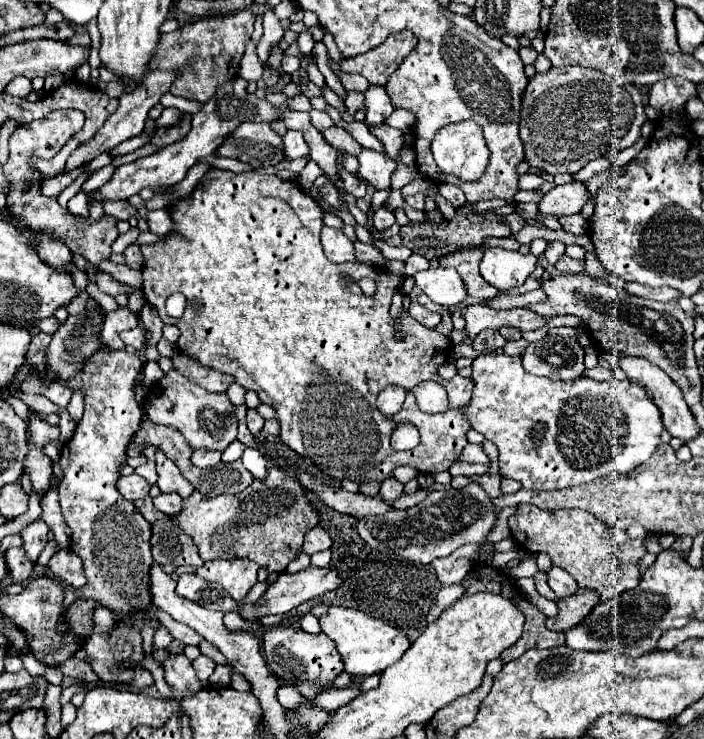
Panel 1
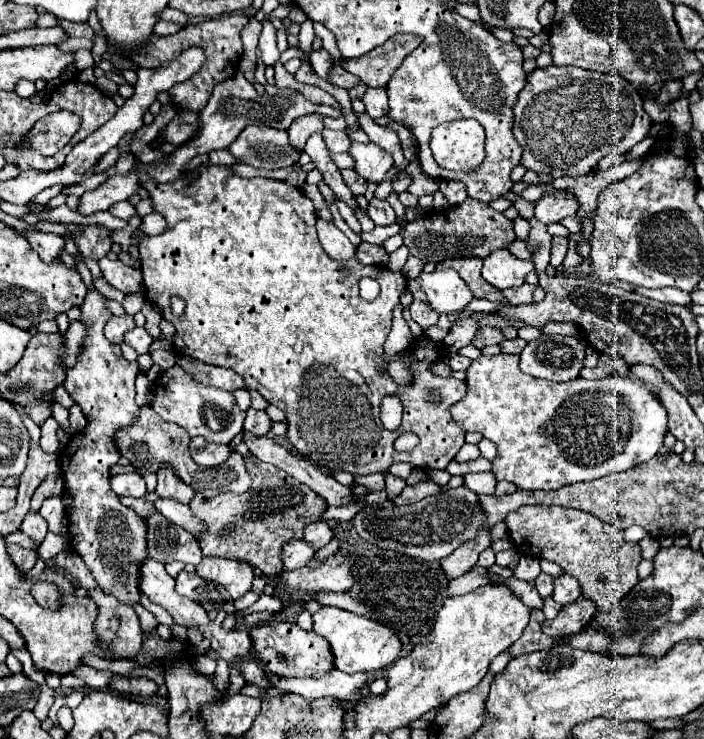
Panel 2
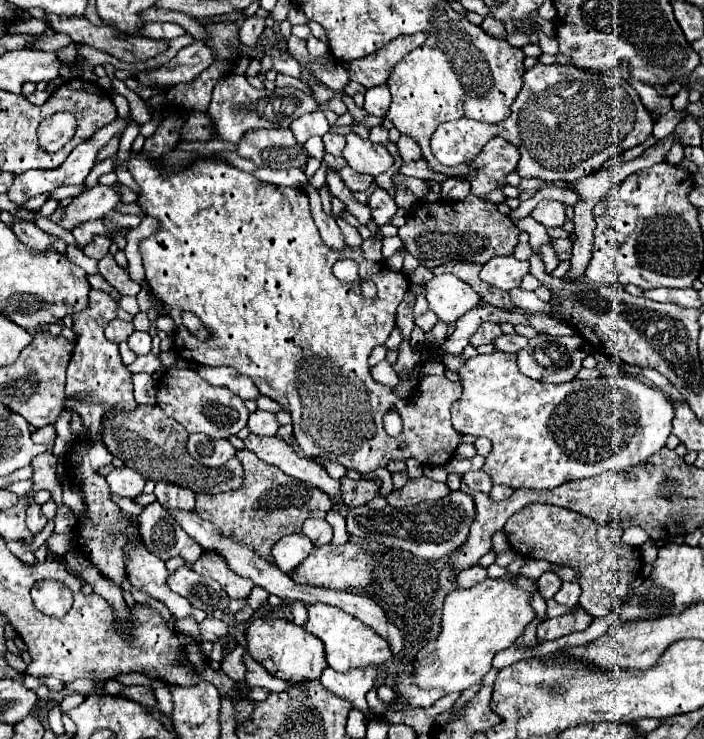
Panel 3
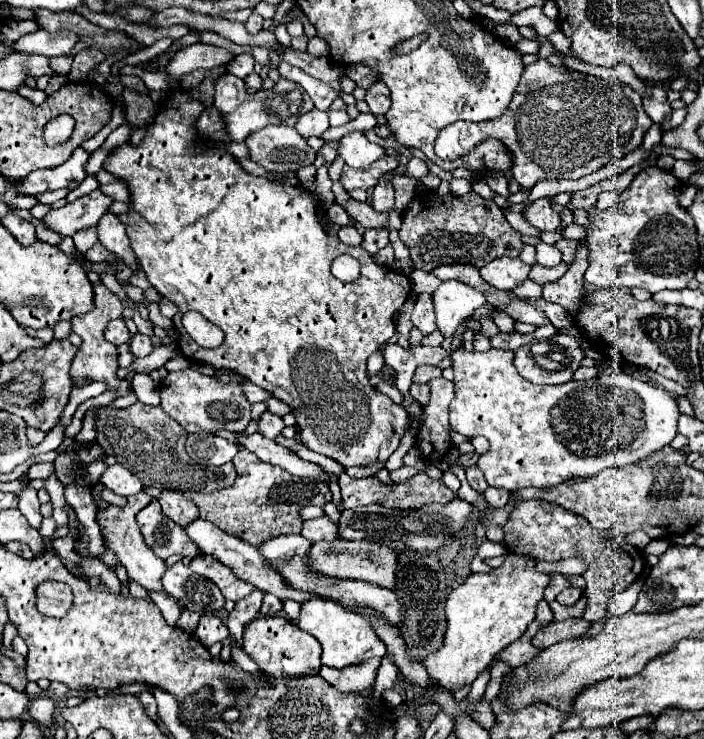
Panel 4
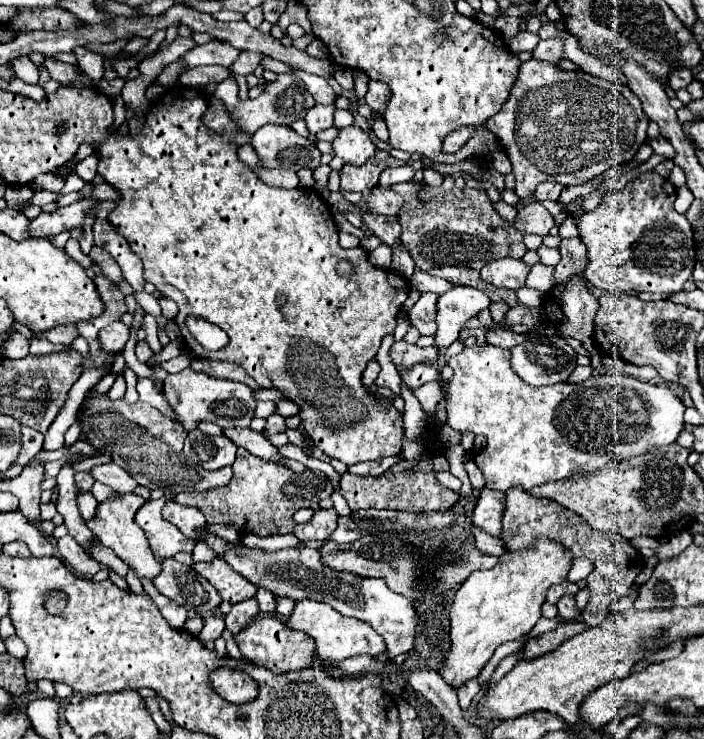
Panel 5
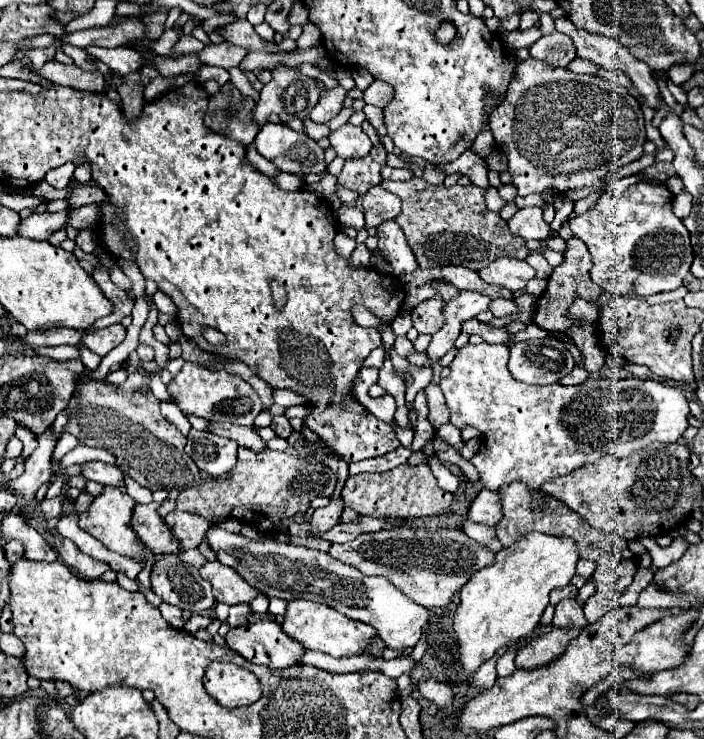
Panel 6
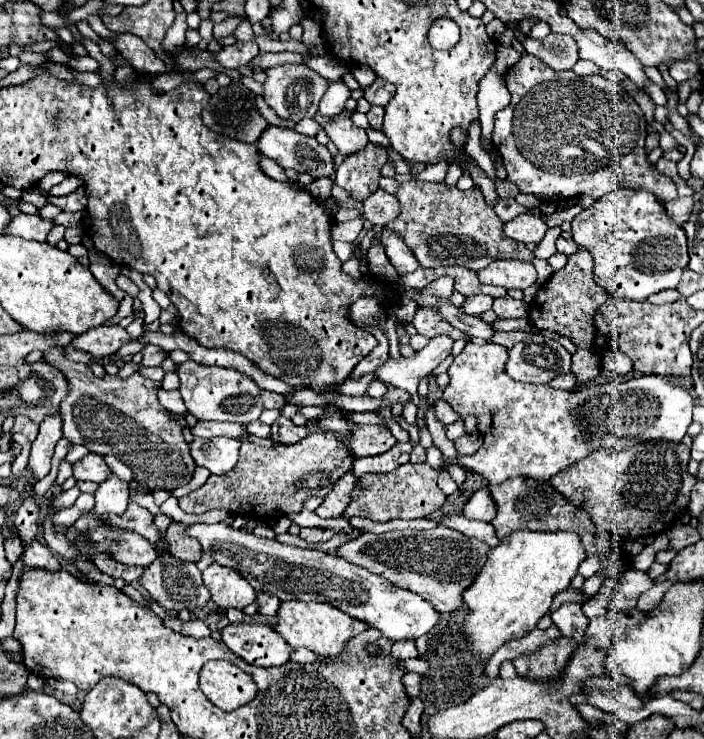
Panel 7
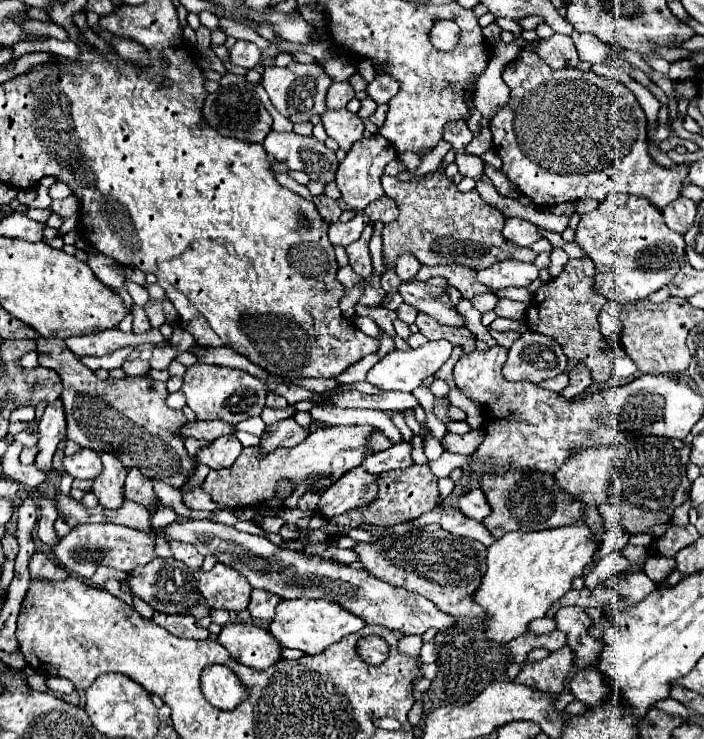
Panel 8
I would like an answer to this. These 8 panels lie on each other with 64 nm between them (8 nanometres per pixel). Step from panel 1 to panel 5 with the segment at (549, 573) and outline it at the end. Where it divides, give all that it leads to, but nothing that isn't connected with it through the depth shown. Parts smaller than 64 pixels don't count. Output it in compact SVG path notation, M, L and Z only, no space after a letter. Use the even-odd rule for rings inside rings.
M564 594L558 600L556 608L558 608L558 614L562 616L562 620L566 620L566 622L568 620L576 620L576 616L578 616L578 612L576 612L576 600L574 600L572 594Z

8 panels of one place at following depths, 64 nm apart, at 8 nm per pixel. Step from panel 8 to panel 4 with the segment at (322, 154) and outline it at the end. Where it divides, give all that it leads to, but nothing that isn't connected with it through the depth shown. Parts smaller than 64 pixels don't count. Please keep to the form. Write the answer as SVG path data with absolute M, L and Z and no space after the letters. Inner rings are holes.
M268 126L250 134L246 140L250 160L264 166L268 172L288 172L314 162L316 152L290 126Z

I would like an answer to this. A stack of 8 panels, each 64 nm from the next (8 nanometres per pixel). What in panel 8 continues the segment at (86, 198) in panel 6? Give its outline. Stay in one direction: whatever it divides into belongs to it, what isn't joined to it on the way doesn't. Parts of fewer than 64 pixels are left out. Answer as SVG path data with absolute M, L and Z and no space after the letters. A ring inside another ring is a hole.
M68 196L64 200L52 200L50 208L64 218L64 224L59 228L60 237L63 237L68 230L74 230L78 226L80 218L80 200L76 196Z

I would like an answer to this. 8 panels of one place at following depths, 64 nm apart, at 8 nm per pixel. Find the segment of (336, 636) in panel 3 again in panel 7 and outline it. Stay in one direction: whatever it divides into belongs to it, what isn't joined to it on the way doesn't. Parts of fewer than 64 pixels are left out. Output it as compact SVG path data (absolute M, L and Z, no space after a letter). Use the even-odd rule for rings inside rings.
M290 600L290 602L282 602L280 610L278 610L278 624L274 626L274 630L286 638L286 642L292 648L310 648L312 652L320 654L320 656L338 656L342 652L346 652L346 644L348 640L352 640L354 636L366 632L370 626L364 624L362 620L350 618L348 614L340 612L338 608L334 608L332 604L318 604L318 602L300 602L300 600Z

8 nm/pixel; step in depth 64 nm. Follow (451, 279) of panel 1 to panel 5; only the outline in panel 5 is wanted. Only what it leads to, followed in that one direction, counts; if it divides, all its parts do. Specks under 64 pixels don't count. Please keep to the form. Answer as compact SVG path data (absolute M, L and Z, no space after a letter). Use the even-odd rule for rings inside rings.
M452 286L438 298L438 332L436 332L436 346L446 348L450 346L460 330L462 324L474 318L480 310L490 306L490 298L476 288L470 286Z

